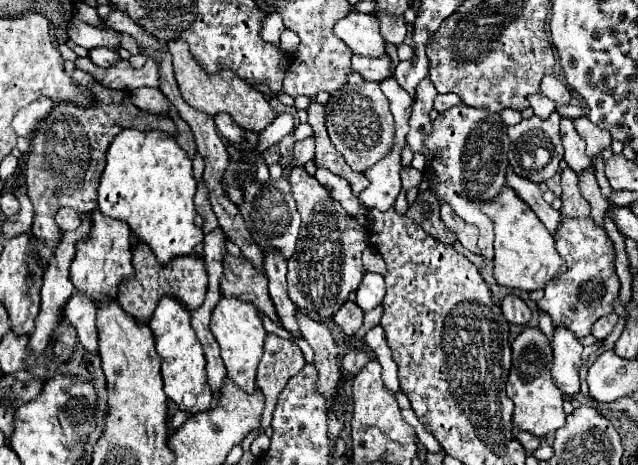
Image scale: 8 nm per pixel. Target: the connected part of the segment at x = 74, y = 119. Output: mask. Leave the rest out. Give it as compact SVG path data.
M64 62L64 70L76 84L84 86L94 96L96 104L90 108L76 104L56 104L52 112L40 120L40 126L30 140L30 152L26 156L26 188L34 206L32 236L36 238L38 254L44 264L50 262L62 242L62 232L54 222L58 208L71 207L80 214L97 209L98 184L106 166L106 148L118 132L124 128L136 128L164 130L176 136L176 124L170 116L140 110L132 104L130 92L102 86L90 74L78 70L74 62Z

